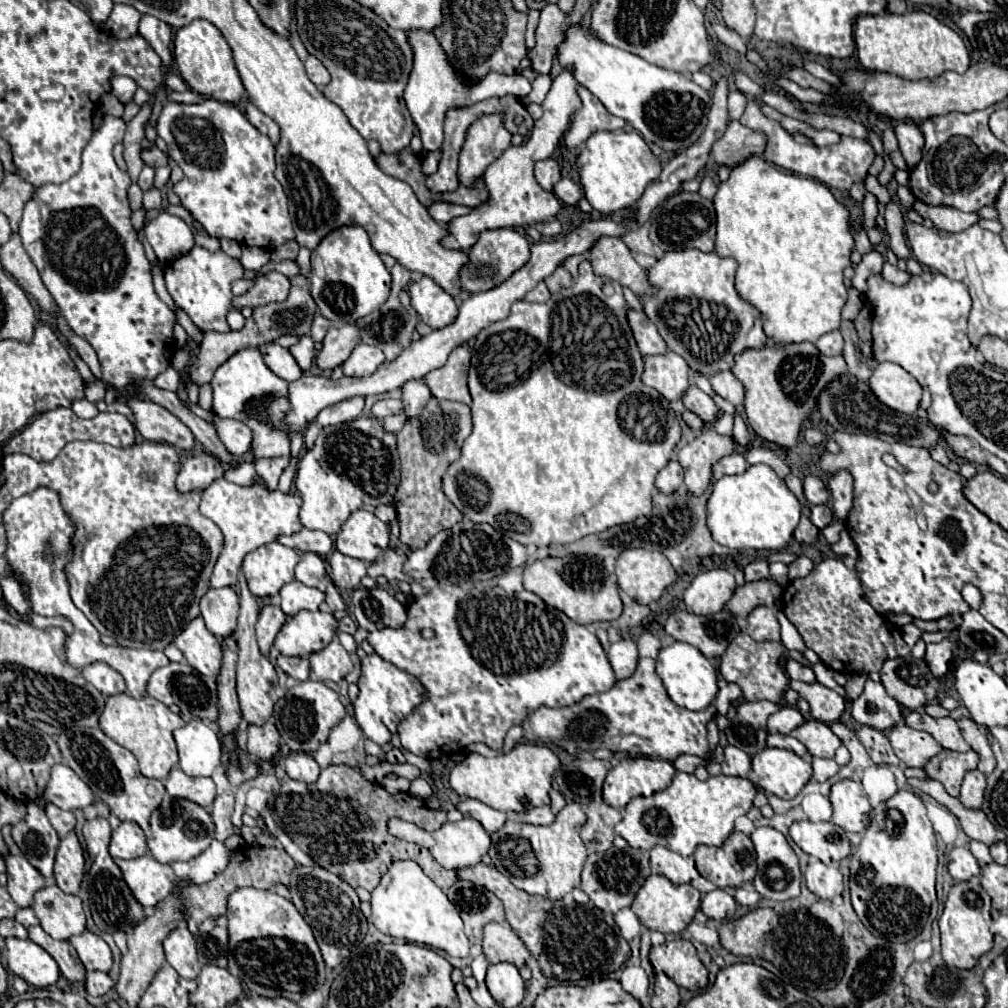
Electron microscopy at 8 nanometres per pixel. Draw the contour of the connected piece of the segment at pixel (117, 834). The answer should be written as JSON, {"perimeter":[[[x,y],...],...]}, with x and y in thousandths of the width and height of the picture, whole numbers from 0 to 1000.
{"perimeter":[[[120,816],[120,820],[112,824],[108,846],[118,852],[142,850],[146,846],[146,838],[140,820],[134,816]]]}

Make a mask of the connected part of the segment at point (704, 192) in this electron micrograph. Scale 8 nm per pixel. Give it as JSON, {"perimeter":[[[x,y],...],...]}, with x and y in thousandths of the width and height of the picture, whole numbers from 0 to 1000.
{"perimeter":[[[697,176],[695,186],[693,186],[693,193],[701,195],[701,197],[707,197],[709,191],[711,191],[711,184],[707,182],[707,178],[705,176]]]}

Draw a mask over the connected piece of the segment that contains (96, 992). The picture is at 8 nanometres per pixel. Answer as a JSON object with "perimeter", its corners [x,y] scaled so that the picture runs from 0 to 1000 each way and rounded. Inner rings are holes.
{"perimeter":[[[90,963],[86,965],[86,973],[84,973],[84,983],[92,989],[100,989],[104,985],[108,985],[114,979],[112,971],[106,965],[100,963]]]}

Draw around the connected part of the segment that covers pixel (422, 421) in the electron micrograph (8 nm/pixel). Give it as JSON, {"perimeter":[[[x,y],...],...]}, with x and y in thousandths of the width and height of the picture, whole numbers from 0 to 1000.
{"perimeter":[[[426,396],[420,404],[418,414],[404,416],[400,426],[394,430],[396,436],[396,451],[398,451],[398,479],[390,493],[390,501],[394,505],[398,537],[408,545],[418,545],[424,537],[439,527],[447,525],[447,521],[459,515],[457,507],[443,497],[438,485],[438,473],[443,463],[457,453],[457,443],[461,436],[467,432],[467,406],[455,398],[443,396]]]}

